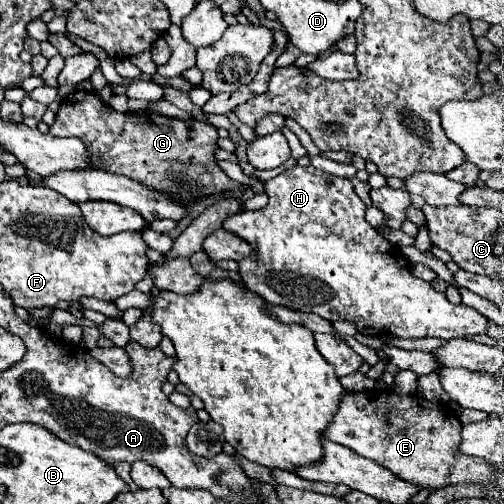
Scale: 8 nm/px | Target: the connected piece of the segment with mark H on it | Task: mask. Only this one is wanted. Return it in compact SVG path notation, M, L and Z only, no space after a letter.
M293 166L293 168L285 168L283 172L279 172L275 178L271 178L269 182L265 182L265 192L269 196L269 204L261 210L255 212L237 212L233 216L229 216L223 222L223 228L227 232L233 232L235 236L239 236L241 240L249 242L253 252L251 256L239 260L239 274L241 280L247 284L249 290L253 290L255 294L259 294L265 302L271 304L279 304L285 306L289 310L299 310L299 312L313 312L329 322L335 320L345 320L345 322L353 322L357 326L357 330L361 334L367 336L383 336L383 334L391 334L391 336L399 336L399 338L441 338L441 340L451 340L457 336L473 336L473 334L485 334L487 332L487 318L483 314L479 314L475 308L465 306L465 304L451 304L443 292L437 292L429 282L415 278L409 272L409 262L405 260L405 256L399 252L397 246L393 246L391 242L387 242L367 220L365 220L365 204L361 202L361 198L353 192L353 184L347 178L339 178L339 176L331 176L325 174L313 166Z

